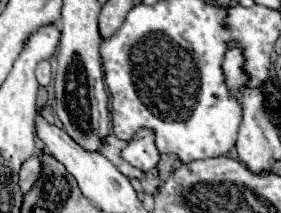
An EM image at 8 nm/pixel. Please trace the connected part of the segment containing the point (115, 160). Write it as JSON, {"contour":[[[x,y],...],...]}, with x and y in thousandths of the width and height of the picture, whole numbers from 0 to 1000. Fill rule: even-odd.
{"contour":[[[384,629],[377,648],[363,648],[363,676],[356,676],[356,714],[434,808],[434,817],[448,817],[456,836],[505,836],[512,817],[498,808],[498,798],[484,798],[484,789],[470,789],[456,761],[441,761],[434,742],[427,742],[427,695],[441,695],[441,657],[427,657],[427,648],[413,648],[413,638],[399,638],[399,629]]]}

